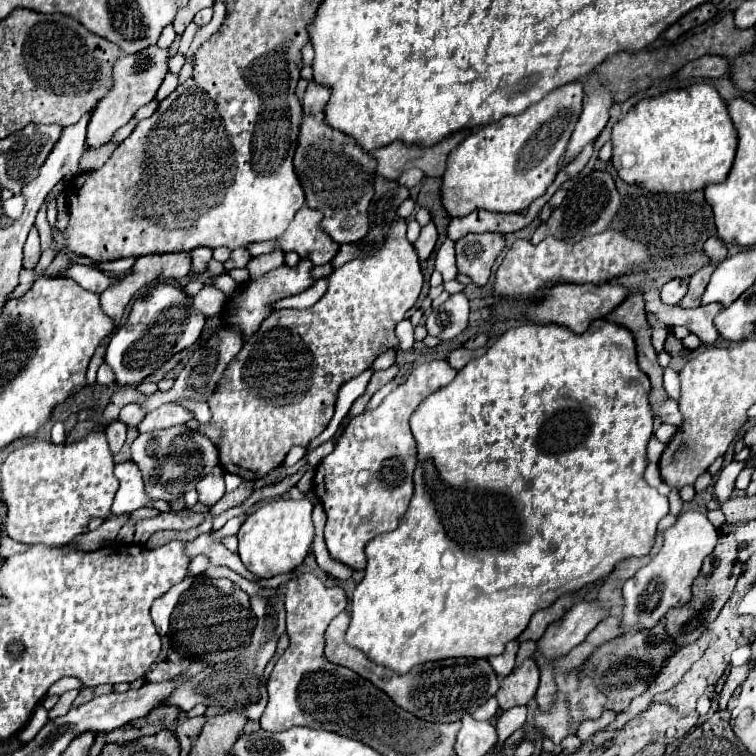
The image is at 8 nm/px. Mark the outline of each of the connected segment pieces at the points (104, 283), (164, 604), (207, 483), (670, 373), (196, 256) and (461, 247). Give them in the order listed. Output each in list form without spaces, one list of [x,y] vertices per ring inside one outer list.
[[[70,265],[70,269],[66,271],[66,275],[70,279],[74,279],[78,285],[82,285],[84,289],[88,291],[94,291],[94,293],[102,293],[114,279],[112,277],[106,277],[102,271],[98,271],[96,267],[88,267],[88,265]]]
[[[188,575],[184,581],[180,581],[180,583],[176,583],[174,587],[170,587],[170,591],[168,591],[166,595],[158,597],[158,599],[152,603],[152,607],[150,607],[150,617],[152,617],[152,621],[154,621],[154,625],[156,625],[158,633],[160,633],[160,637],[168,631],[168,621],[170,621],[170,615],[172,615],[174,605],[178,603],[178,597],[184,593],[186,587],[192,585],[192,581],[194,581],[194,576]]]
[[[216,465],[212,469],[210,475],[206,475],[198,485],[196,485],[196,491],[198,491],[198,501],[204,503],[204,505],[214,505],[222,499],[224,495],[224,469],[220,465]]]
[[[666,367],[663,374],[663,385],[668,396],[677,400],[680,396],[679,375],[670,367]]]
[[[206,247],[194,249],[192,251],[192,273],[204,273],[206,271],[206,263],[212,259],[212,251]]]
[[[468,233],[456,241],[458,271],[468,275],[476,285],[486,285],[496,257],[504,249],[502,233]]]

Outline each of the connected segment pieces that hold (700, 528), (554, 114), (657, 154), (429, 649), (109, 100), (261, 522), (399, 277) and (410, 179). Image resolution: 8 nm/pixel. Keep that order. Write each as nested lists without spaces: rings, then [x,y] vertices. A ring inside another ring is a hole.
[[[700,511],[680,513],[676,523],[670,529],[666,529],[664,545],[658,551],[658,555],[654,555],[648,565],[644,565],[632,579],[624,583],[622,589],[626,601],[622,613],[624,631],[654,627],[672,605],[686,605],[692,597],[690,587],[696,575],[700,573],[704,559],[716,547],[716,541],[718,541],[718,531],[704,513]]]
[[[568,83],[558,87],[556,91],[548,93],[542,101],[530,105],[520,115],[508,115],[502,117],[496,123],[490,123],[482,127],[480,131],[468,135],[454,153],[448,157],[446,173],[442,175],[442,187],[440,197],[442,205],[448,211],[450,217],[464,217],[470,215],[476,209],[486,211],[498,211],[498,213],[522,213],[528,209],[528,205],[542,197],[550,183],[554,181],[558,173],[558,163],[566,151],[568,139],[574,131],[574,125],[582,113],[582,101],[584,101],[584,87],[582,83]]]
[[[694,83],[686,89],[672,89],[660,97],[638,101],[626,117],[612,127],[612,147],[612,165],[624,183],[644,187],[652,193],[698,191],[726,179],[736,153],[736,131],[718,91],[712,85]]]
[[[598,319],[596,321],[596,331],[590,329],[582,335],[574,335],[570,329],[566,327],[558,327],[558,325],[534,325],[534,323],[526,323],[526,325],[520,325],[520,327],[512,327],[508,329],[504,335],[500,335],[492,347],[478,359],[472,359],[462,371],[458,371],[456,379],[440,389],[438,393],[432,393],[412,415],[410,419],[410,427],[412,427],[412,433],[414,433],[414,439],[416,439],[416,445],[418,445],[418,467],[414,471],[414,495],[412,495],[412,501],[410,501],[410,507],[406,511],[406,515],[402,517],[398,529],[390,531],[390,533],[382,533],[378,537],[374,537],[368,545],[366,545],[366,557],[368,557],[368,565],[366,565],[366,575],[364,579],[358,583],[358,587],[354,589],[352,593],[352,621],[350,621],[350,627],[346,631],[346,641],[364,651],[374,663],[378,665],[384,665],[396,673],[408,673],[414,665],[420,665],[420,663],[426,663],[426,661],[436,661],[436,659],[448,659],[448,657],[492,657],[492,655],[500,655],[506,647],[508,641],[516,639],[530,623],[530,617],[544,609],[544,607],[550,607],[558,597],[562,597],[564,593],[574,593],[578,589],[582,589],[584,585],[588,583],[594,583],[598,579],[604,579],[608,577],[616,563],[624,561],[624,559],[630,559],[630,557],[644,557],[646,553],[650,553],[652,545],[654,545],[654,537],[656,537],[656,527],[658,527],[658,521],[668,513],[668,499],[664,495],[660,495],[654,487],[650,487],[646,481],[644,481],[644,469],[646,469],[646,443],[652,435],[652,409],[650,409],[650,403],[648,403],[648,393],[650,393],[650,381],[646,377],[646,373],[640,371],[638,363],[636,363],[636,345],[634,345],[634,337],[632,333],[626,329],[626,327],[620,327],[620,325],[614,325],[606,319]],[[602,489],[634,489],[634,493],[602,493]]]
[[[158,45],[142,49],[136,55],[120,55],[120,59],[114,65],[114,87],[108,93],[108,97],[104,97],[98,103],[98,107],[94,109],[94,113],[88,121],[86,147],[100,149],[102,145],[110,143],[112,135],[120,127],[124,127],[142,105],[150,103],[156,97],[156,91],[158,91],[160,83],[164,81],[166,73],[168,73],[168,49],[160,49]]]
[[[274,499],[270,503],[264,503],[254,513],[246,517],[238,537],[238,555],[248,571],[262,579],[270,579],[280,573],[294,571],[306,557],[312,545],[314,537],[314,525],[312,525],[312,503],[308,499]]]
[[[394,221],[390,233],[386,235],[386,243],[376,255],[354,259],[334,269],[328,279],[330,287],[326,295],[310,309],[274,311],[260,325],[260,329],[244,341],[240,353],[228,365],[214,395],[210,397],[208,405],[212,411],[212,423],[200,425],[200,431],[216,443],[220,451],[220,465],[228,473],[256,481],[280,467],[286,453],[294,445],[308,447],[310,441],[328,427],[334,415],[338,389],[352,377],[370,369],[380,353],[398,345],[394,329],[406,317],[406,311],[416,303],[424,283],[416,251],[406,239],[406,221]]]
[[[408,169],[406,173],[402,173],[402,175],[400,175],[398,183],[400,183],[400,185],[404,185],[404,187],[408,187],[408,189],[412,189],[416,183],[420,183],[420,181],[422,181],[422,177],[424,177],[424,173],[422,173],[420,169]]]

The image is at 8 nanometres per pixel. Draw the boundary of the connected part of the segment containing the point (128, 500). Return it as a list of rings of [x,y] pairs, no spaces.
[[[132,461],[128,463],[120,463],[116,465],[116,477],[120,481],[120,489],[116,491],[110,515],[126,515],[126,513],[134,513],[140,507],[156,507],[162,513],[170,511],[170,505],[164,501],[152,501],[148,499],[148,495],[144,493],[144,483],[142,483],[142,473],[138,469],[138,465],[134,465]]]

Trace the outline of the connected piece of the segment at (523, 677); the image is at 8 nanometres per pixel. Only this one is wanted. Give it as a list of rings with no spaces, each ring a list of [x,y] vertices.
[[[526,659],[522,667],[504,677],[500,681],[500,691],[496,693],[502,713],[508,711],[510,707],[526,705],[536,695],[538,681],[540,681],[540,671],[532,659]]]

